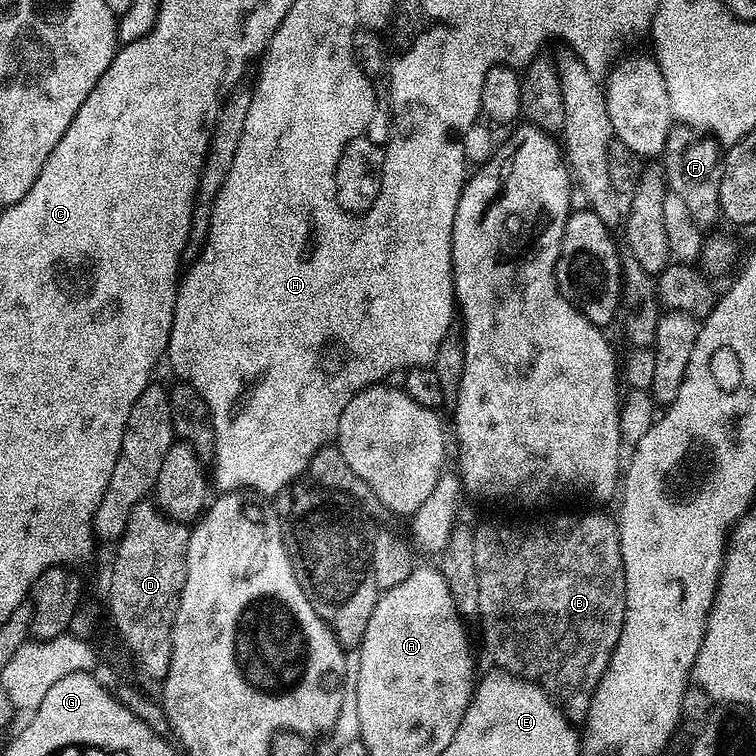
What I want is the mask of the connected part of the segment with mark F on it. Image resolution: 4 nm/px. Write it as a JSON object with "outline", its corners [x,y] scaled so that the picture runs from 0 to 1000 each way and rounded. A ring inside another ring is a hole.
{"outline":[[[890,163],[886,177],[881,183],[881,193],[876,202],[876,221],[878,237],[884,241],[884,251],[888,258],[902,262],[907,278],[913,278],[913,288],[927,304],[937,304],[946,291],[954,290],[952,283],[952,242],[955,241],[955,225],[958,214],[955,210],[955,196],[940,179],[930,180],[915,169],[909,169],[909,163]]]}

